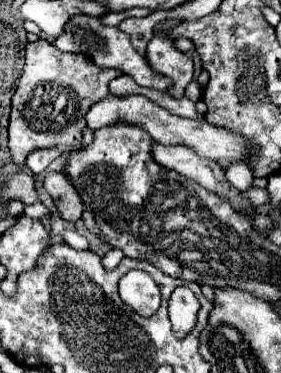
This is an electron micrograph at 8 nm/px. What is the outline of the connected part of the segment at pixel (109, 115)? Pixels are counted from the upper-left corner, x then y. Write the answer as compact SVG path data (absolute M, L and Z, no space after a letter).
M107 96L87 112L87 126L91 130L99 130L103 126L115 124L117 120L145 128L151 134L151 138L159 144L165 144L165 146L185 144L193 148L195 152L199 152L199 156L207 160L215 160L223 170L227 170L227 166L233 162L245 162L251 168L251 160L243 160L243 152L247 152L247 140L243 140L243 136L233 136L233 132L227 132L227 128L215 128L207 124L207 120L191 120L191 118L173 116L165 108L147 100L145 96L127 96L127 98Z

